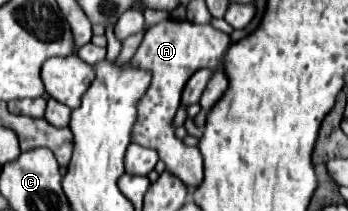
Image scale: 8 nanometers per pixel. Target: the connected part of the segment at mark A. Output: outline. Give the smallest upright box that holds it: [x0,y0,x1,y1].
[131,20,231,188]

